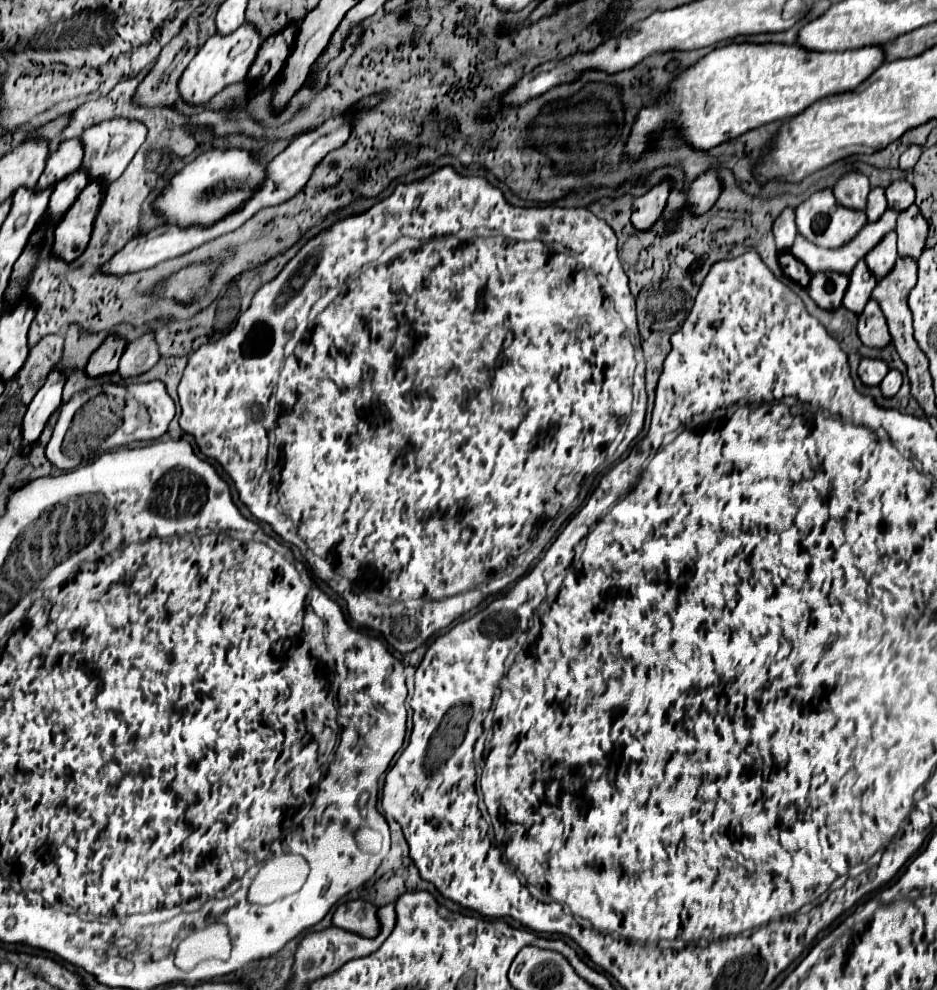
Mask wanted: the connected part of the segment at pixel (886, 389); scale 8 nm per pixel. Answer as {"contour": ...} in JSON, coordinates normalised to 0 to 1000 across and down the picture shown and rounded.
{"contour":[[[949,375],[947,379],[945,379],[945,383],[940,385],[940,397],[942,397],[942,401],[953,401],[957,395],[959,395],[959,391],[962,391],[962,377],[959,375]]]}

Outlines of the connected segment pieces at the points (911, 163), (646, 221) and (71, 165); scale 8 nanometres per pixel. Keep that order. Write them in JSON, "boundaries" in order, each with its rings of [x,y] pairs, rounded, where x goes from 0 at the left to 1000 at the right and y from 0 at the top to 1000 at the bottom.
{"boundaries":[[[[972,146],[959,161],[959,171],[962,173],[972,173],[977,169],[977,165],[981,163],[981,157],[983,157],[983,148],[981,146]]],[[[708,183],[676,203],[673,225],[680,233],[693,233],[703,223],[710,207],[712,207],[714,189],[716,189],[716,185]]],[[[69,140],[63,144],[61,153],[57,153],[50,161],[50,169],[39,185],[39,191],[48,191],[50,187],[59,187],[61,183],[65,183],[69,177],[78,175],[80,171],[86,169],[86,161],[89,161],[89,148],[86,148],[86,140]]]]}

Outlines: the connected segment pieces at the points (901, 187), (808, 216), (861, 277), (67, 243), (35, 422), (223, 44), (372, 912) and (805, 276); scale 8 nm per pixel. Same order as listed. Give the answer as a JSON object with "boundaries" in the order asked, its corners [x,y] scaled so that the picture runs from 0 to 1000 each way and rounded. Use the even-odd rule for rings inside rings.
{"boundaries":[[[[953,183],[945,195],[953,213],[966,213],[966,209],[972,209],[977,203],[977,191],[970,183]]],[[[887,191],[868,195],[859,205],[851,209],[848,219],[851,219],[851,233],[866,245],[872,245],[872,249],[880,249],[880,252],[889,252],[906,245],[906,241],[910,241],[910,237],[915,237],[915,233],[919,233],[919,229],[923,229],[925,225],[921,213],[910,213],[893,207]]],[[[917,264],[906,280],[906,290],[900,300],[900,310],[910,314],[912,318],[919,318],[934,288],[936,288],[936,282],[932,282],[923,264]]],[[[108,181],[95,183],[95,187],[86,193],[82,203],[69,215],[69,219],[65,219],[65,225],[61,225],[57,233],[54,258],[76,264],[82,262],[86,254],[91,254],[110,201],[112,201],[110,183]],[[78,249],[82,249],[82,254]]],[[[65,373],[54,375],[48,389],[42,393],[37,403],[33,405],[27,423],[25,423],[25,437],[22,437],[22,456],[31,456],[31,447],[37,447],[54,421],[65,411],[65,395],[67,395],[69,379]]],[[[261,21],[253,31],[244,33],[244,35],[229,33],[227,37],[221,39],[221,43],[212,49],[212,54],[206,58],[206,62],[197,70],[197,74],[195,74],[193,82],[191,82],[193,98],[200,104],[212,106],[212,104],[223,102],[229,94],[238,92],[242,86],[261,80],[264,74],[266,74],[266,68],[270,66],[270,60],[274,58],[276,45],[279,45],[276,31],[266,21]]],[[[385,908],[370,910],[360,916],[355,932],[368,940],[377,940],[381,944],[392,944],[394,948],[398,948],[398,944],[402,944],[402,916]]],[[[836,256],[836,258],[831,258],[831,266],[834,266],[838,278],[844,280],[844,284],[853,286],[853,288],[859,290],[859,292],[863,290],[866,276],[861,274],[861,270],[859,270],[855,264],[851,264],[851,262],[848,262],[846,258],[842,258],[842,256]]]]}

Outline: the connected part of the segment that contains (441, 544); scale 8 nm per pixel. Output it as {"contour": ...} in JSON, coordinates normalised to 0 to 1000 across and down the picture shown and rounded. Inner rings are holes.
{"contour":[[[473,169],[447,185],[426,187],[417,199],[400,205],[394,213],[385,217],[372,217],[358,225],[351,233],[345,233],[336,241],[328,243],[315,262],[311,262],[291,284],[272,296],[268,310],[255,320],[253,328],[242,338],[229,346],[215,348],[202,361],[195,383],[191,387],[191,407],[193,433],[208,441],[219,462],[236,468],[240,478],[251,486],[255,504],[264,510],[268,520],[287,528],[302,546],[313,548],[323,559],[336,581],[353,591],[353,595],[358,595],[370,607],[372,621],[379,629],[404,637],[426,660],[436,660],[449,654],[460,641],[479,633],[501,615],[511,613],[513,607],[524,599],[530,599],[550,589],[567,568],[578,561],[580,555],[586,551],[605,522],[609,522],[622,510],[637,480],[652,472],[654,466],[658,466],[669,456],[671,447],[684,437],[691,409],[688,363],[680,342],[678,302],[671,296],[671,282],[658,260],[658,239],[654,231],[644,221],[635,219],[629,211],[601,211],[588,207],[547,209],[539,203],[537,195],[518,181],[492,179],[481,169]],[[398,245],[418,245],[407,258],[426,260],[413,268],[394,268],[387,272],[387,268],[394,266],[394,247]],[[347,296],[353,296],[347,312],[328,322],[334,306],[343,304],[340,300]],[[400,298],[402,302],[396,310],[396,302]],[[296,302],[302,306],[298,308]],[[308,322],[315,322],[315,326],[328,322],[330,330],[326,332],[313,359],[298,375],[302,365],[302,351],[308,342],[304,340],[304,324]],[[680,381],[684,387],[680,385],[678,401],[673,401],[673,383]],[[293,385],[293,425],[290,428],[282,427],[280,423],[285,417],[285,405]],[[663,423],[671,423],[667,443],[654,458],[650,458],[650,447],[656,445]],[[289,432],[293,436],[291,445],[286,442],[286,434]]]}

